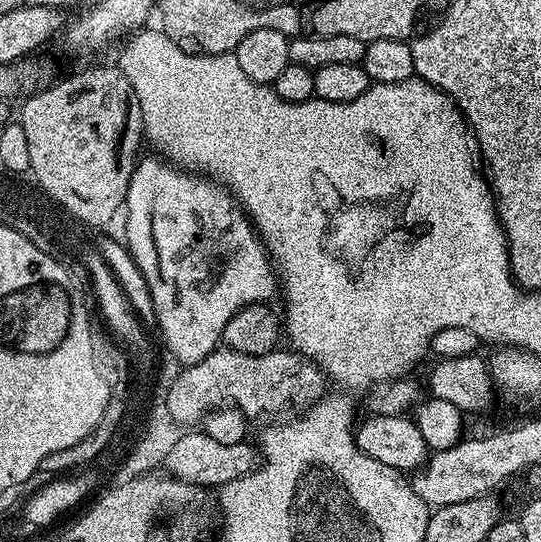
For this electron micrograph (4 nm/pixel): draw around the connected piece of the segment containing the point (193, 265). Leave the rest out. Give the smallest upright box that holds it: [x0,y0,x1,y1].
[125,158,277,367]

